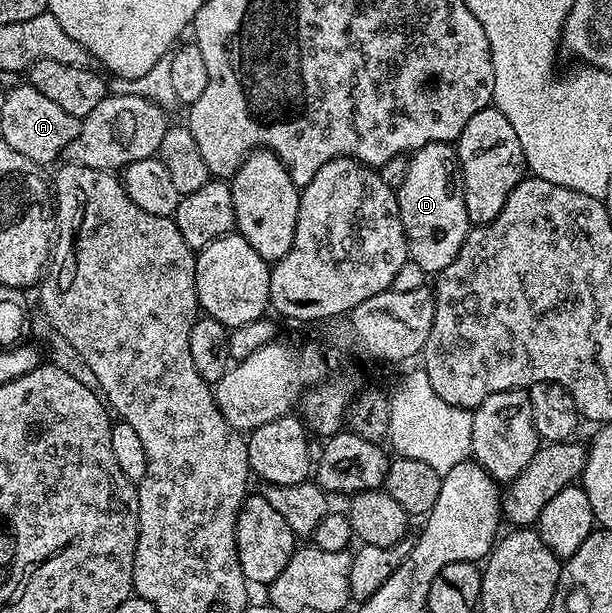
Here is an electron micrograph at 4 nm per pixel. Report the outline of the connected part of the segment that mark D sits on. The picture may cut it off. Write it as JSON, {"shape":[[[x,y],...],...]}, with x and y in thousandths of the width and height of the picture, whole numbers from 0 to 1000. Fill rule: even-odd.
{"shape":[[[703,233],[685,241],[665,263],[665,281],[660,282],[658,294],[649,299],[655,367],[665,388],[665,413],[670,427],[688,432],[688,439],[694,445],[716,445],[727,439],[727,432],[734,432],[740,426],[740,419],[747,419],[765,377],[773,369],[760,341],[757,287],[750,276],[750,256],[739,235]]]}

